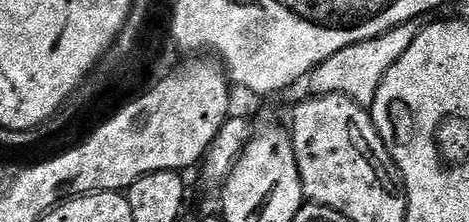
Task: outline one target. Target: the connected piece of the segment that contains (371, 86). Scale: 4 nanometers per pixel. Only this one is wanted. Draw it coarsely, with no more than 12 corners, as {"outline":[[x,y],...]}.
{"outline":[[412,23],[331,55],[311,93],[369,107],[419,34]]}

